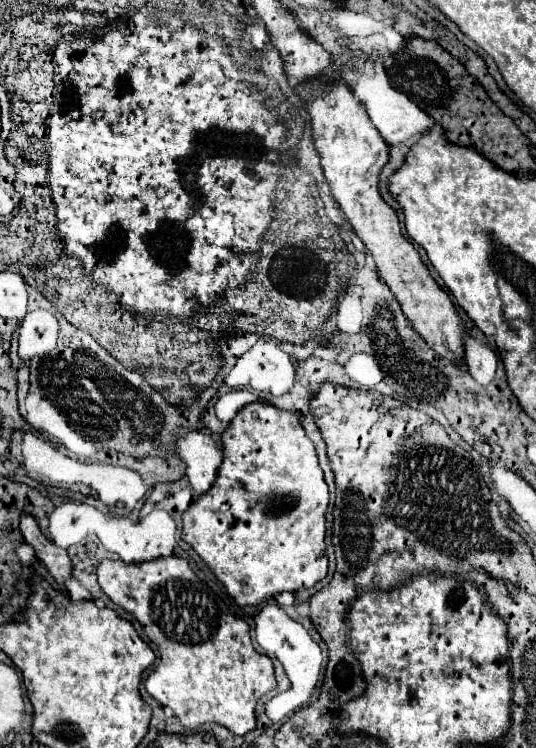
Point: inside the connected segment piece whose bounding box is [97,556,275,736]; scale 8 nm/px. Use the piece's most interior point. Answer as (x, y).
(209, 673)

